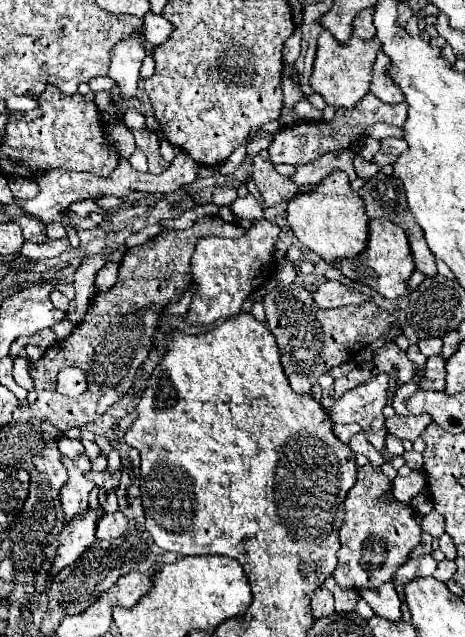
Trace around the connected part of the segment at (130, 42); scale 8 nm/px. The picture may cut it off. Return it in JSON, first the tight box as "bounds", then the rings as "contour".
{"bounds":[108,34,146,98],"contour":[[[134,34],[118,42],[110,50],[110,72],[108,76],[116,80],[116,84],[122,88],[122,96],[132,98],[136,96],[136,84],[140,78],[140,66],[146,56],[144,50],[144,38],[142,34]]]}

